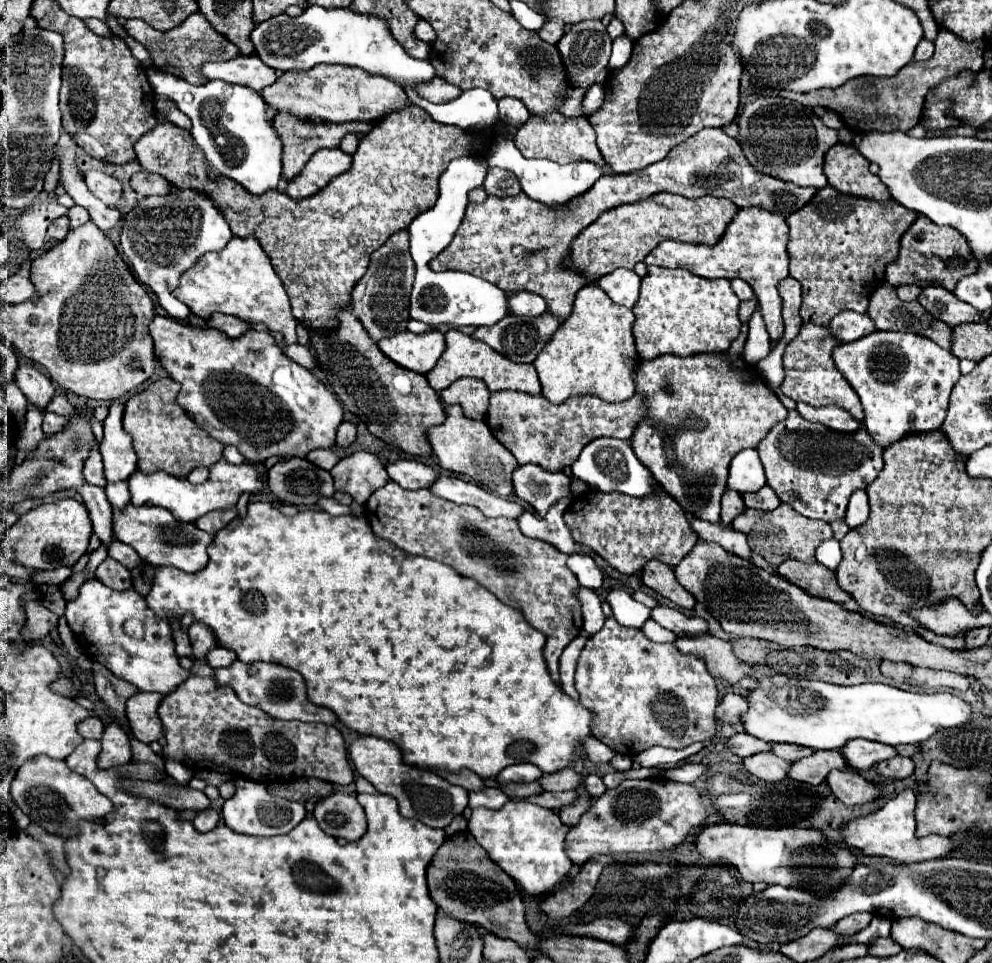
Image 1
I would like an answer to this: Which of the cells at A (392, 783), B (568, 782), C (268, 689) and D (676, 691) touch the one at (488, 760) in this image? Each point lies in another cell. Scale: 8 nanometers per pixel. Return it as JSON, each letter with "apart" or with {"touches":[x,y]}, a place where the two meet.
{"A":{"touches":[398,748]},"B":{"touches":[556,771]},"C":{"touches":[301,677]},"D":{"touches":[590,715]}}

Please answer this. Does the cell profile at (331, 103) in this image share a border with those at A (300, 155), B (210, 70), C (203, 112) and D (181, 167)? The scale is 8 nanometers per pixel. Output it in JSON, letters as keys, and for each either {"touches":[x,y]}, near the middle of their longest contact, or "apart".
{"A":{"touches":[323,121]},"B":{"touches":[272,83]},"C":{"touches":[264,100]},"D":{"touches":[392,111]}}

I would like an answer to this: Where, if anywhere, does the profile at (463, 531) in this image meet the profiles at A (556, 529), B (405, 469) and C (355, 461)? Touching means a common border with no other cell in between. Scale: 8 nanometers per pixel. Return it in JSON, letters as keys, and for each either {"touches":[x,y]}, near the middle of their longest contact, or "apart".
{"A":{"touches":[539,539]},"B":{"touches":[405,488]},"C":{"touches":[375,491]}}

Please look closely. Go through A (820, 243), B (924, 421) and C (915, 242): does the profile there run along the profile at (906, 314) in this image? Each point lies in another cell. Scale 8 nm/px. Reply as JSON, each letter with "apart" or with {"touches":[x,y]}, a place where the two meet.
{"A":{"touches":[876,289]},"B":{"touches":[918,334]},"C":{"touches":[890,284]}}

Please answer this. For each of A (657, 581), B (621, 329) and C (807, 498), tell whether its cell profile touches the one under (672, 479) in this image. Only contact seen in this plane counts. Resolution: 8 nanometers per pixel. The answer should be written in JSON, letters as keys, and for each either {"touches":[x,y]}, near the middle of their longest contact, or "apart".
{"A":"apart","B":{"touches":[633,379]},"C":{"touches":[771,427]}}

